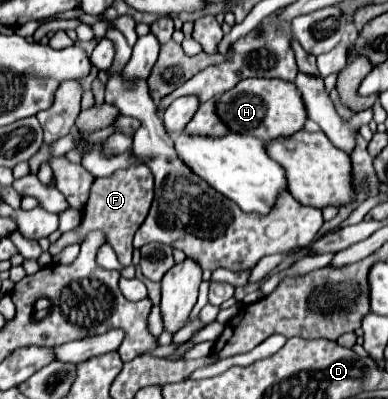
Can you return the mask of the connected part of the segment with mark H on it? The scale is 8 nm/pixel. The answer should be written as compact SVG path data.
M243 79L239 85L217 97L217 113L225 125L235 133L247 133L261 141L287 137L303 129L307 121L305 103L301 93L291 81L283 79Z

